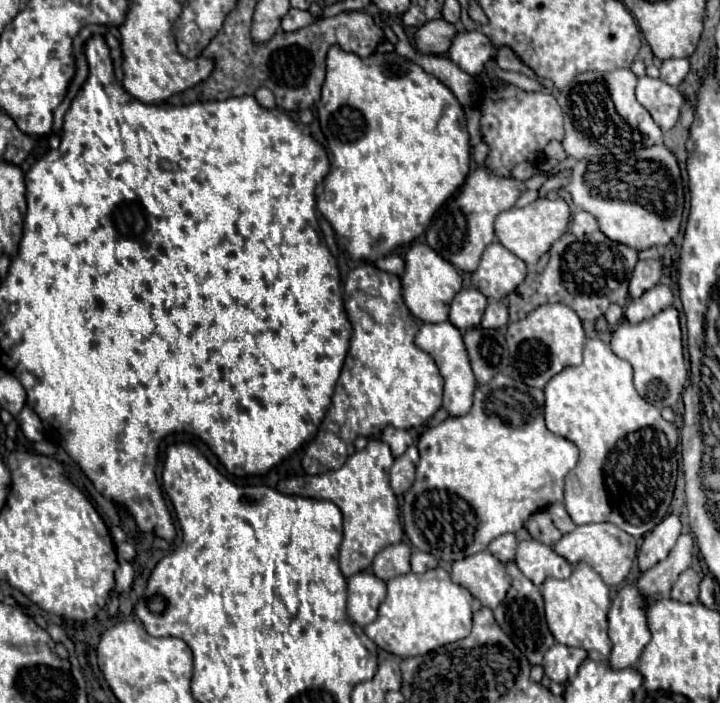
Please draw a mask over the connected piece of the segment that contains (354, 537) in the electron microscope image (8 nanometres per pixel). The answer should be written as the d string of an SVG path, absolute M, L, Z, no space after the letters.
M371 438L369 444L363 450L349 456L339 470L331 470L319 476L301 474L277 484L277 490L283 494L329 500L339 506L339 510L343 512L343 542L339 548L339 566L343 576L351 576L369 568L379 550L403 538L399 504L395 492L389 486L391 466L393 466L393 454L389 446L383 440Z

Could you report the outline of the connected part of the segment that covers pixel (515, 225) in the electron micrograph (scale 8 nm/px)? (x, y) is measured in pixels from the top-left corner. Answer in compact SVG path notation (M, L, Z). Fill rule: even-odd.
M543 198L543 200L531 202L525 208L511 208L511 210L501 212L495 220L495 234L497 234L497 240L507 250L511 250L527 266L533 266L551 248L551 244L567 232L569 218L571 218L571 212L563 198L555 198L555 200Z

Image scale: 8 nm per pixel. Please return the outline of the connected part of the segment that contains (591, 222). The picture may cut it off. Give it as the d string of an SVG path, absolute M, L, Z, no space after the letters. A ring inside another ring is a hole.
M577 212L573 216L573 222L571 222L571 232L575 236L583 236L583 234L591 234L597 230L597 220L589 214L589 212Z

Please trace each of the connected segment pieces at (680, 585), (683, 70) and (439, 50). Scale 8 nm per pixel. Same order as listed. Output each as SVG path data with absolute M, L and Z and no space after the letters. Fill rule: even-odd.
M691 568L685 570L685 572L679 576L679 580L675 582L675 586L673 586L673 590L671 590L671 598L673 598L673 600L679 600L679 602L689 602L689 604L697 602L699 582L701 582L701 578L697 576L695 570L691 570Z
M687 58L663 60L663 64L661 64L661 80L671 84L671 86L679 86L683 82L683 78L689 74L689 70L691 70L691 62Z
M431 20L417 28L413 42L419 52L423 54L445 54L451 46L451 38L455 36L457 28L445 20ZM435 46L435 48L433 48Z

